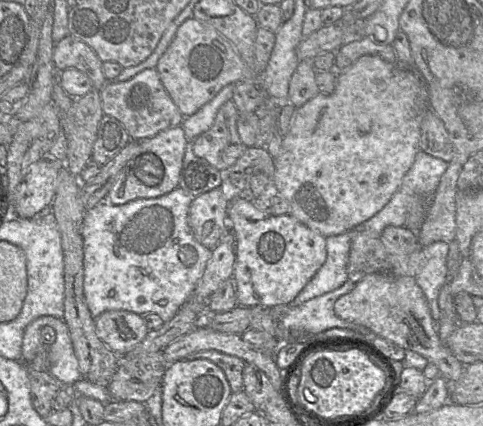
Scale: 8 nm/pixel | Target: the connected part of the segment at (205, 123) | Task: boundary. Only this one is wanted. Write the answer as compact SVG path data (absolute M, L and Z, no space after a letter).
M226 85L196 113L184 118L181 127L184 130L188 142L191 140L194 141L199 135L212 127L219 108L228 100L232 100L234 85Z

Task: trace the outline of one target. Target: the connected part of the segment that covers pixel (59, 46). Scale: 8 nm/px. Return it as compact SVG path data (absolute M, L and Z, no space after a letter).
M70 34L54 46L53 64L59 71L76 68L85 73L92 82L92 87L100 91L108 82L103 72L103 61L85 42Z

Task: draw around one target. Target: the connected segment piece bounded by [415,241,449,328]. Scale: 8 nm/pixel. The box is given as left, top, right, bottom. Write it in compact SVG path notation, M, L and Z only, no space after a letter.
M444 241L424 246L425 266L415 277L417 284L421 287L427 298L436 328L441 318L441 310L438 302L439 293L448 281L448 252L449 243Z

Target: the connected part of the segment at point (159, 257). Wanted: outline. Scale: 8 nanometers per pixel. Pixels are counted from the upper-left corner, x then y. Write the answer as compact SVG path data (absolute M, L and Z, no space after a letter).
M176 188L159 198L137 199L123 205L101 202L86 211L82 224L83 292L93 318L106 311L129 311L141 316L157 314L167 323L190 299L212 256L212 250L195 240L188 223L194 198Z

